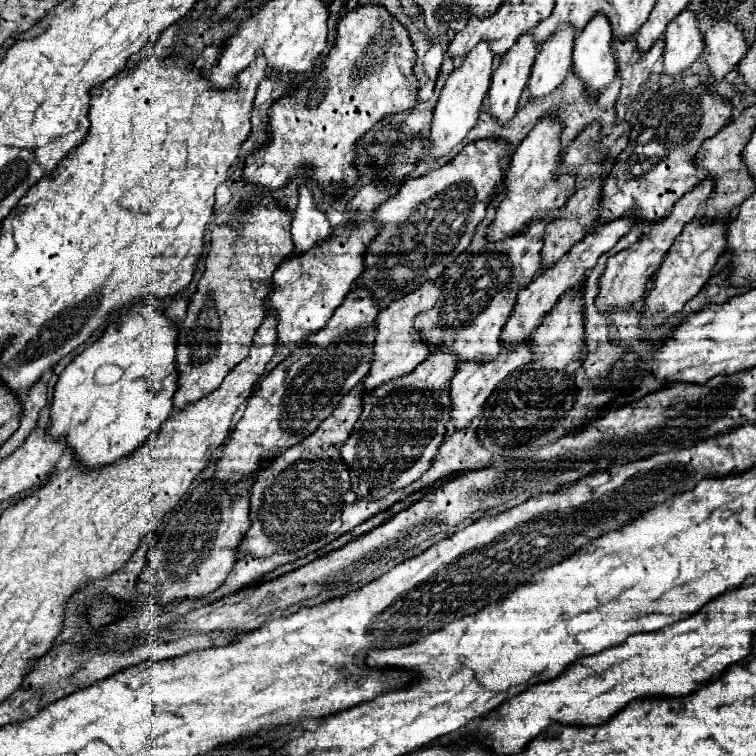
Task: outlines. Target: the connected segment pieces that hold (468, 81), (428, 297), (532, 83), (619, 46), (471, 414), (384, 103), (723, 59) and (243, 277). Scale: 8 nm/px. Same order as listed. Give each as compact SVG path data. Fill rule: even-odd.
M480 41L474 49L470 49L468 57L464 57L462 65L456 67L448 79L446 85L440 93L440 99L436 103L434 109L434 119L432 119L432 145L430 149L426 149L426 155L432 153L434 157L442 157L446 155L454 145L458 145L468 133L470 129L476 125L478 121L478 113L482 107L482 101L490 89L490 77L492 77L492 49L488 47L488 41Z
M440 275L436 281L428 281L428 285L420 285L420 289L416 289L416 293L408 293L402 299L392 301L386 309L380 311L378 335L376 335L376 343L374 343L374 361L372 361L372 369L370 369L368 377L364 379L366 391L372 391L380 383L390 381L394 377L412 373L412 369L420 361L424 361L424 357L428 357L430 349L428 349L428 345L424 345L424 339L420 337L420 333L416 333L414 317L426 309L432 309L442 287L444 287L444 275Z
M564 25L564 29L560 29L560 33L556 33L556 37L552 37L552 41L548 41L548 45L544 45L544 49L538 49L538 57L532 65L532 75L528 81L528 93L532 99L550 95L566 79L566 75L572 71L574 37L576 37L576 31L568 29L568 25Z
M630 37L630 41L614 41L614 53L618 57L618 75L622 77L618 99L634 99L640 85L650 77L652 65L660 59L660 53L664 53L664 39L658 39L646 53L638 51L634 37Z
M524 343L524 345L516 345L516 349L504 347L498 353L498 357L494 357L492 361L464 361L464 363L460 363L458 373L452 379L452 389L450 389L450 399L452 399L452 407L454 407L454 421L458 421L456 423L458 429L464 429L482 411L482 405L492 395L496 385L500 381L504 381L504 377L508 377L508 373L514 371L518 365L528 363L530 357L532 357L532 351L528 349L528 343Z
M358 5L354 11L348 11L338 23L336 43L324 59L322 69L316 75L306 77L298 85L298 91L280 97L270 107L266 127L270 141L246 157L244 179L266 189L280 189L290 183L292 175L310 171L314 173L316 183L322 185L324 193L332 187L334 197L338 197L344 191L342 177L352 177L352 185L358 177L358 171L352 165L356 141L382 117L414 109L418 103L418 79L414 75L414 65L416 53L406 27L382 5Z
M718 21L712 29L708 29L704 39L704 53L712 71L712 79L724 79L748 51L748 43L744 33L740 33L740 27L734 27L726 21Z
M264 195L258 205L242 209L242 215L236 219L242 227L240 233L232 233L228 225L212 231L206 271L198 281L196 293L190 297L186 319L180 325L176 349L176 367L180 373L180 387L174 395L176 411L212 393L248 355L252 335L266 317L264 297L272 291L272 273L294 251L290 235L292 213L280 207L270 195Z

